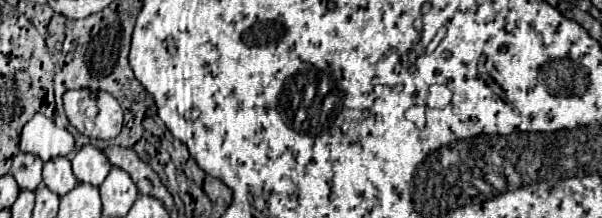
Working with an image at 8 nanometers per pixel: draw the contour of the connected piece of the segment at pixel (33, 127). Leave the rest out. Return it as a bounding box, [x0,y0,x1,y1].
[21,113,75,161]

